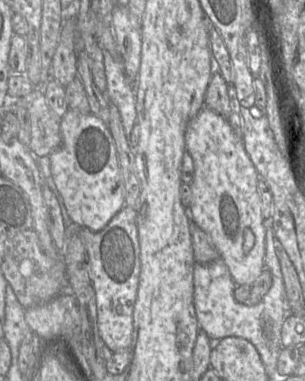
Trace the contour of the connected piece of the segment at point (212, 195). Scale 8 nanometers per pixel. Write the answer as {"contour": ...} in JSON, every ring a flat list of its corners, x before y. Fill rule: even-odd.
{"contour":[[204,106,187,125,185,146,194,162,194,178,190,184,192,198,187,208,190,222,194,222,209,236,220,254,220,259,228,267,236,286,251,285,265,268,266,228,258,193,260,176,245,150,243,139,234,133,224,116],[245,229,250,229,255,235,254,244,247,252,244,251]]}

